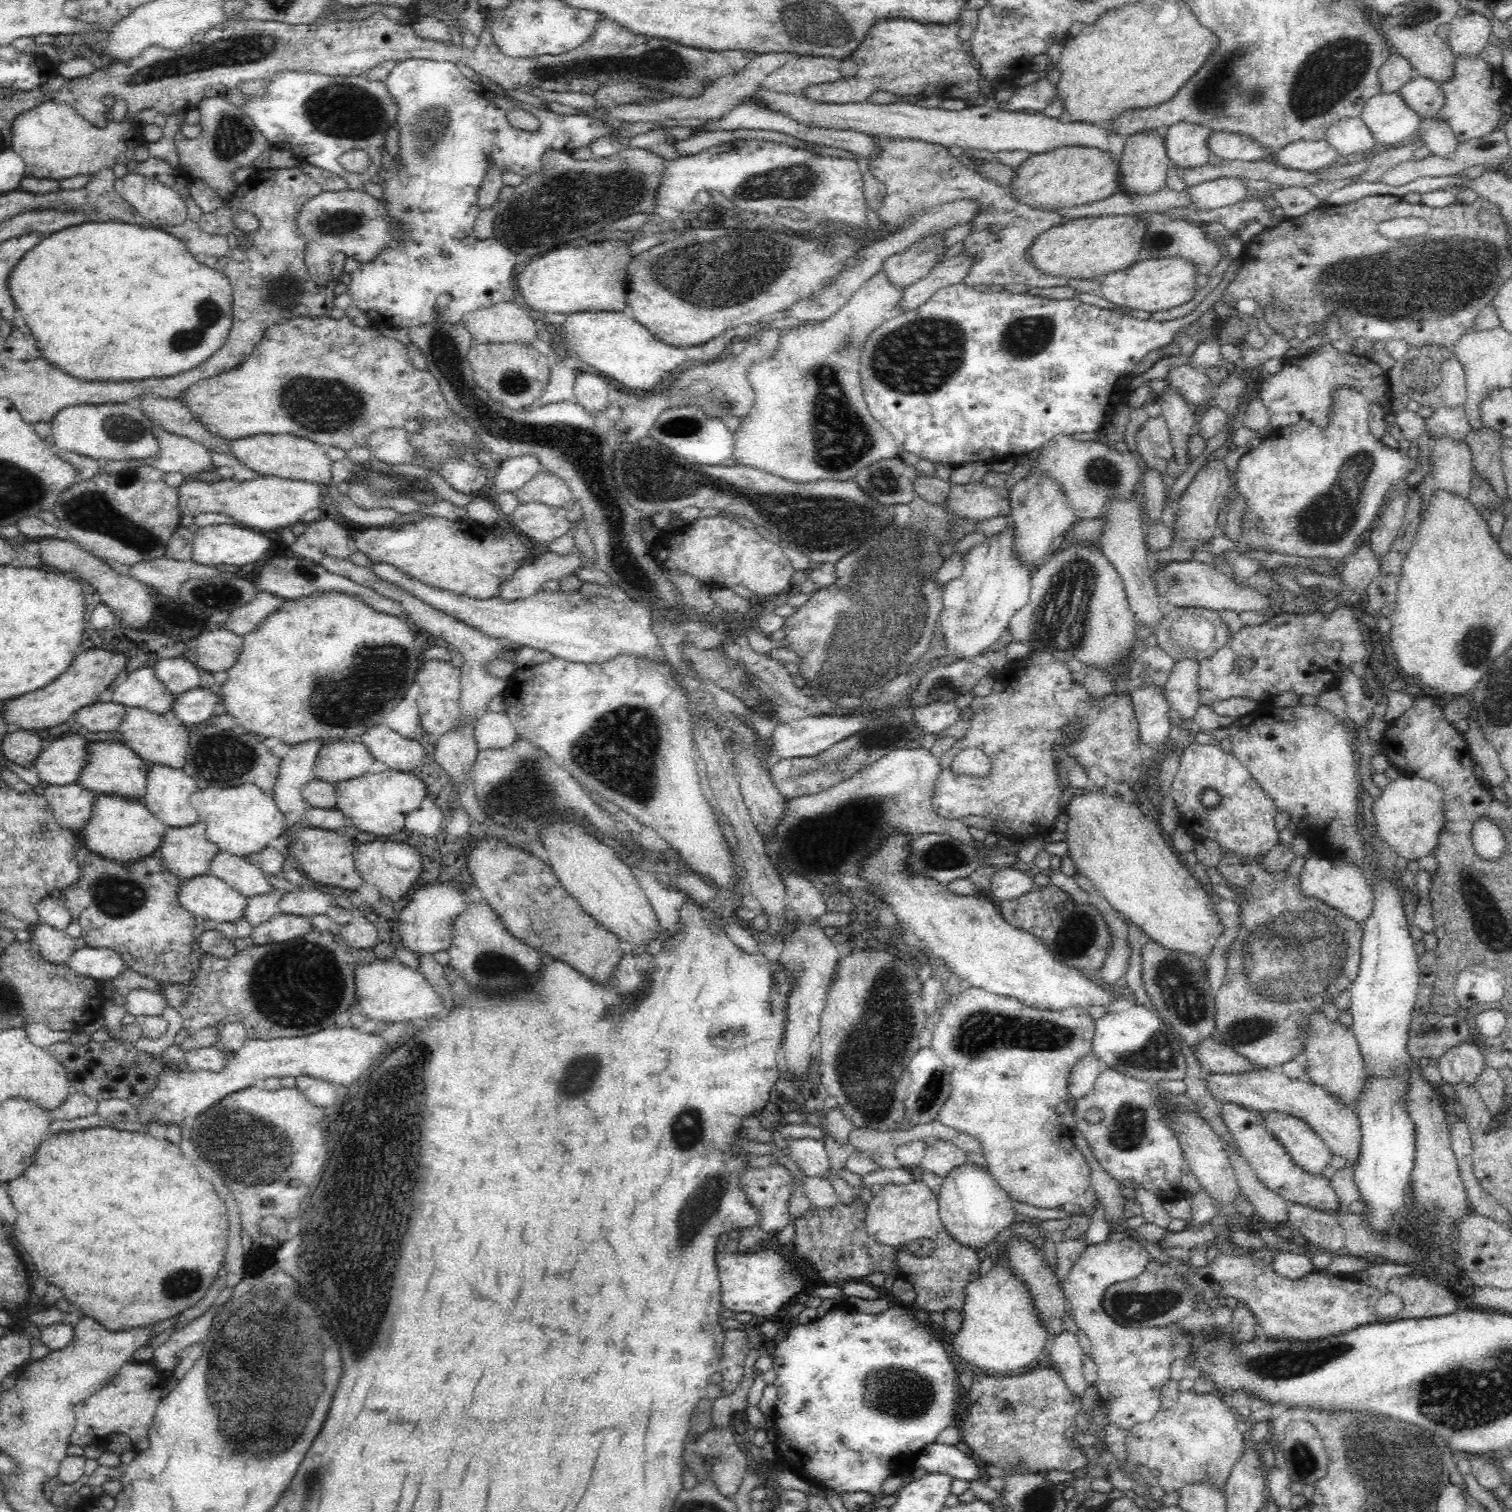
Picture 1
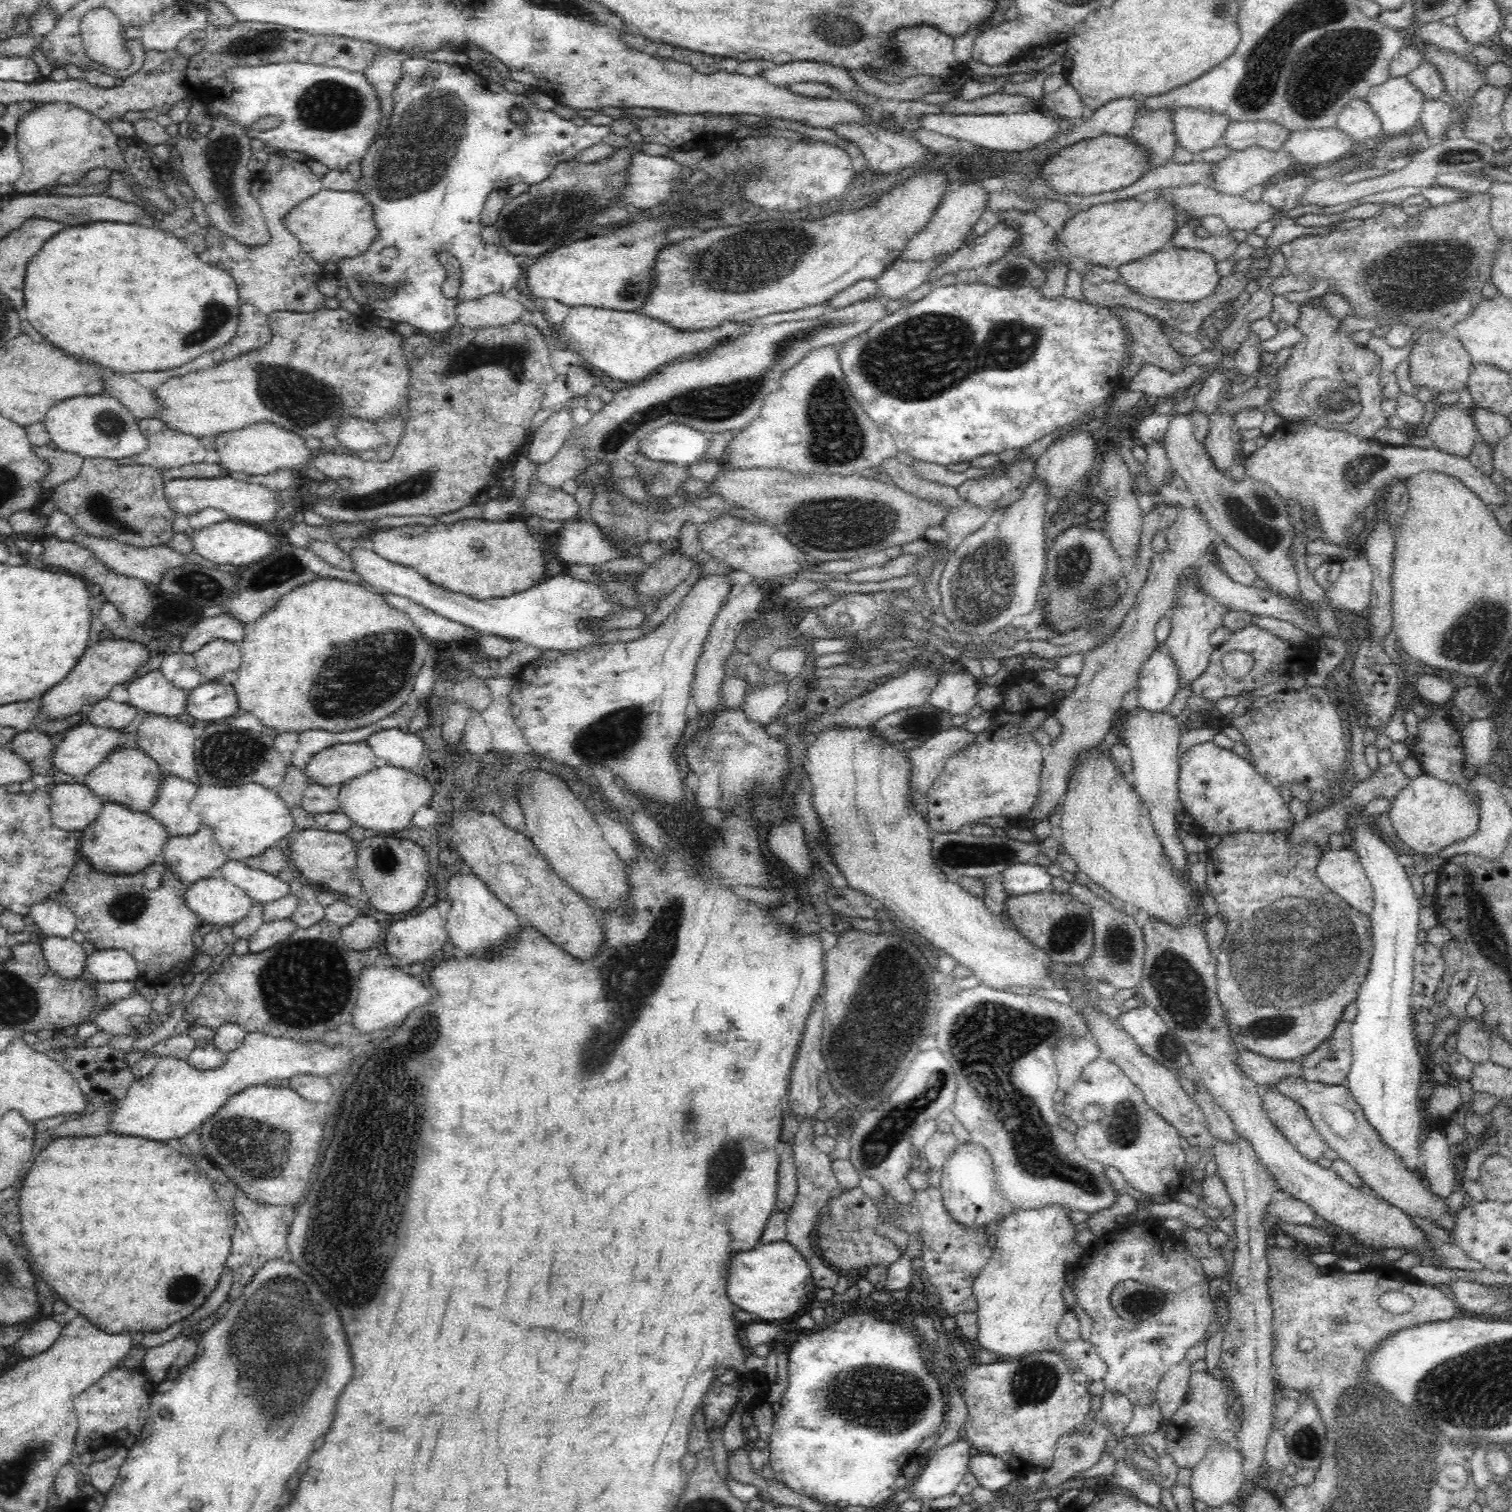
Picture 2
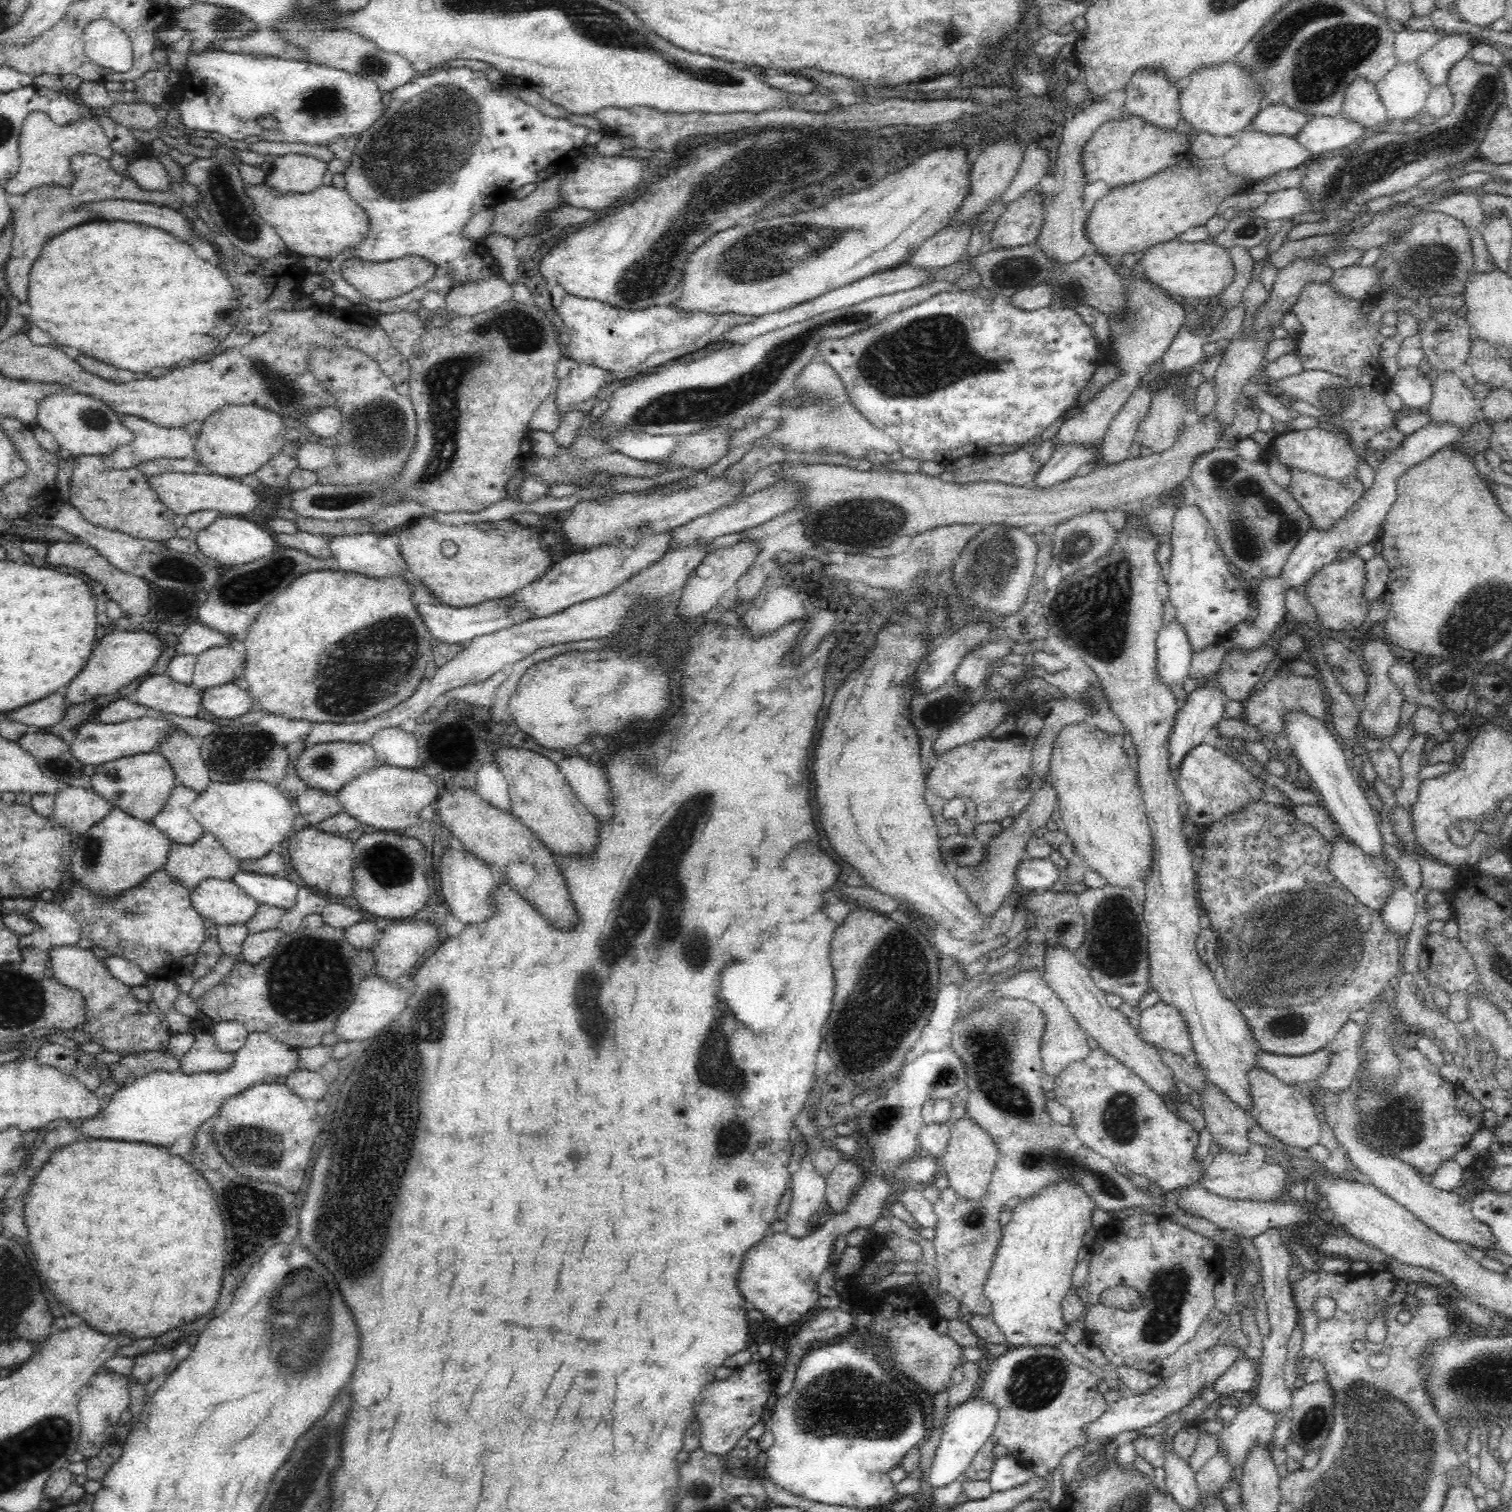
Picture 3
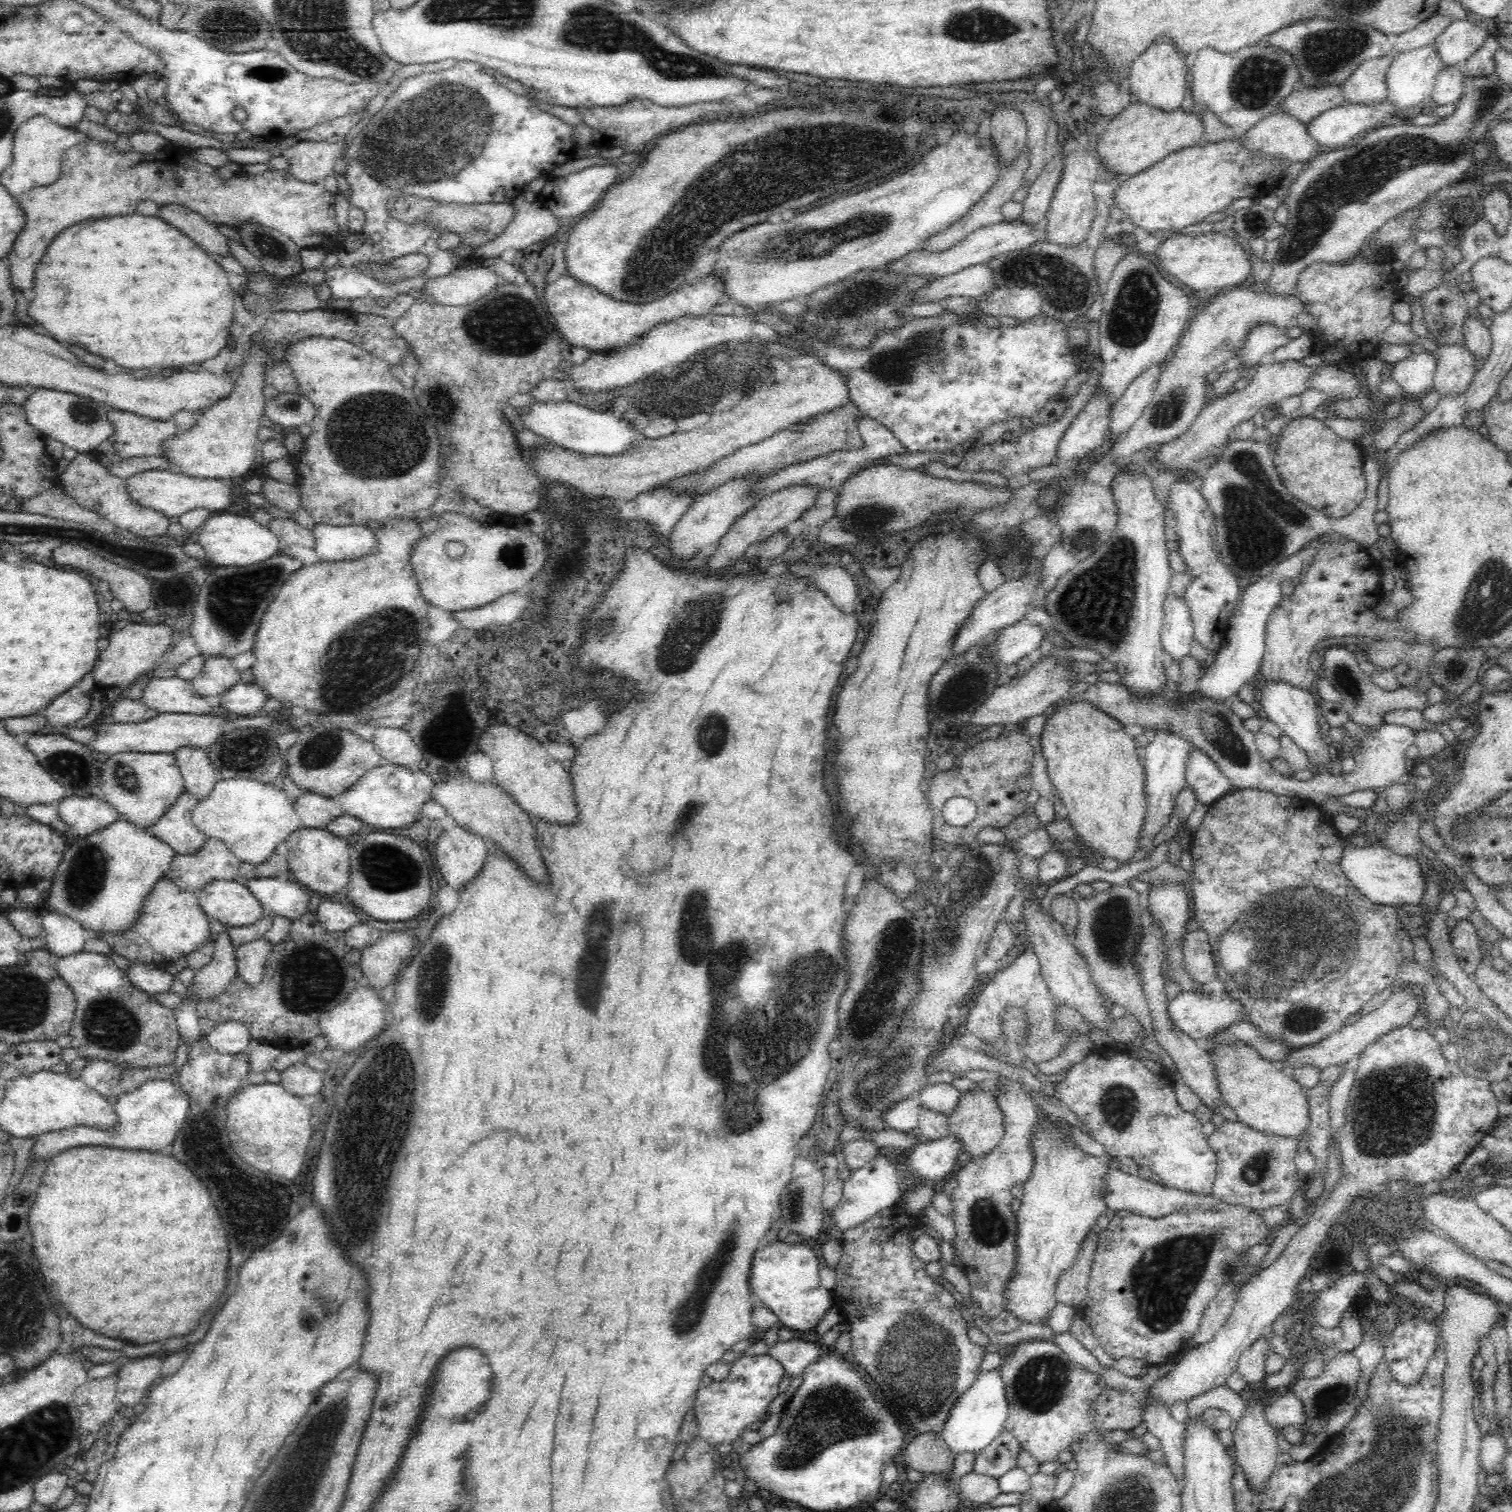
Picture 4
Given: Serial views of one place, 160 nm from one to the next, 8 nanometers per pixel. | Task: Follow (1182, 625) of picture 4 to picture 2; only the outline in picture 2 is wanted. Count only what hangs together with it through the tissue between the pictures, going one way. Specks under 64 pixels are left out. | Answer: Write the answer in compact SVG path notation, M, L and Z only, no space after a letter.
M1157 643L1155 651L1147 658L1137 680L1138 704L1152 714L1167 711L1179 686L1178 669L1168 655L1164 643Z

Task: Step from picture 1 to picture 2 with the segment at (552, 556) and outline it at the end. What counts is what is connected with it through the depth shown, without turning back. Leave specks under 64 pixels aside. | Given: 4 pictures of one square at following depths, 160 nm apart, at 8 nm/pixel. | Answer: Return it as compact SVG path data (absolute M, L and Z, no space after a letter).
M568 519L560 532L561 541L551 555L559 556L562 567L572 564L599 566L620 557L620 549L616 549L590 519L576 523Z

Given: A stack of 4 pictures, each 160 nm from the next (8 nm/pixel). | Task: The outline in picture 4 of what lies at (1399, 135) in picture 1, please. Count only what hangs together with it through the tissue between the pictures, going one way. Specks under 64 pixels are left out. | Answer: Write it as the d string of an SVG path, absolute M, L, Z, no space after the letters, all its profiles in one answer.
M1432 45L1420 47L1405 53L1396 53L1392 64L1386 71L1387 102L1398 108L1411 108L1421 105L1430 99L1433 92L1436 75L1442 69L1442 61Z

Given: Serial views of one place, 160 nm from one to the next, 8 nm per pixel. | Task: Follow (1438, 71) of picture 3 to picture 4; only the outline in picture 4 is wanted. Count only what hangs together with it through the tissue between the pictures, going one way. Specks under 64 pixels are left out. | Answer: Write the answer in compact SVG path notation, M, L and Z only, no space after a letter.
M1484 18L1478 19L1480 21L1453 20L1438 35L1432 47L1442 61L1442 68L1454 65L1461 67L1489 36Z

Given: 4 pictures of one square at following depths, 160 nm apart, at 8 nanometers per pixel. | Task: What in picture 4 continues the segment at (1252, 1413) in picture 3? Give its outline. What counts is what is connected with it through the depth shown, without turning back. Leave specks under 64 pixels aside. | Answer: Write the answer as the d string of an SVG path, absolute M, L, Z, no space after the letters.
M1294 1393L1286 1394L1268 1406L1264 1405L1262 1413L1266 1415L1266 1421L1270 1423L1270 1426L1277 1431L1285 1426L1298 1427L1306 1420L1302 1401Z

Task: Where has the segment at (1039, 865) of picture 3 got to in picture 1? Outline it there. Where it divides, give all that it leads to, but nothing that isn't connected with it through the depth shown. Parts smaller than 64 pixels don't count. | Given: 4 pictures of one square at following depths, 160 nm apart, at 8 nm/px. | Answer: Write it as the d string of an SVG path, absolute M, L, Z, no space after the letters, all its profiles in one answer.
M1004 867L998 869L988 884L989 894L986 898L997 906L1005 900L1012 900L1032 890L1032 878L1028 872Z

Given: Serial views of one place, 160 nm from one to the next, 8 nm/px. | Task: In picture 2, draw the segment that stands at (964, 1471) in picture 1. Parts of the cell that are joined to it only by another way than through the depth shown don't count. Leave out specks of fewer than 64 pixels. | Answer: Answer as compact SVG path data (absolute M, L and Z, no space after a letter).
M980 1452L968 1458L966 1469L976 1477L976 1483L998 1494L1009 1488L1011 1480L1020 1476L1000 1457Z

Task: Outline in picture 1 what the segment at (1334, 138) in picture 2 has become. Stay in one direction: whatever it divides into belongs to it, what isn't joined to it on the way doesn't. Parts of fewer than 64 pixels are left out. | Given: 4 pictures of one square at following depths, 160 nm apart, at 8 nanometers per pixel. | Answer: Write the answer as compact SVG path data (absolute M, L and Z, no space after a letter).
M1326 140L1318 142L1296 141L1278 151L1278 162L1283 167L1321 172L1330 167L1338 152L1327 144Z

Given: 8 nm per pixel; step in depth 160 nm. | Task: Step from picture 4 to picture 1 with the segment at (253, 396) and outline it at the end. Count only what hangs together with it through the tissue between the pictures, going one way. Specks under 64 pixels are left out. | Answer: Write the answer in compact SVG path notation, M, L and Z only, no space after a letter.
M255 434L239 438L229 444L229 452L236 460L255 472L290 480L305 480L326 486L334 485L331 475L332 459L326 454L326 448L294 434Z

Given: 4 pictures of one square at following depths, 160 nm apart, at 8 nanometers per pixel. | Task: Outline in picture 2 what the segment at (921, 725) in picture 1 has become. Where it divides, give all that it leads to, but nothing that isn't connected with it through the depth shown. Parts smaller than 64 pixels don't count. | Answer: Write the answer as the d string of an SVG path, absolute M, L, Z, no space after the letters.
M953 671L951 674L944 674L932 691L926 706L958 716L967 715L973 710L978 688L969 672Z

